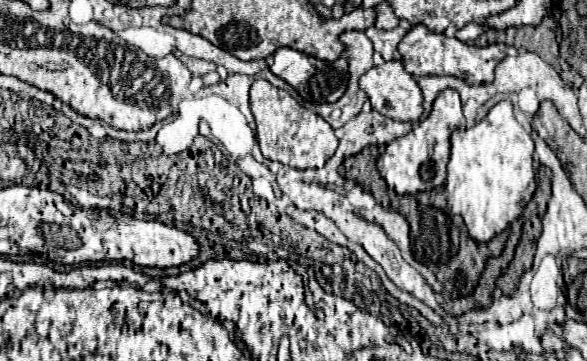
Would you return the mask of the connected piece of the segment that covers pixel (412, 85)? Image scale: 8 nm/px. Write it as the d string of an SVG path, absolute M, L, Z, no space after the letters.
M391 60L391 62L385 62L383 66L375 66L375 68L367 70L359 78L359 88L367 92L373 108L387 118L393 118L399 122L405 122L405 120L411 122L423 114L423 94L417 86L415 78L409 72L405 72L405 68L399 60Z

